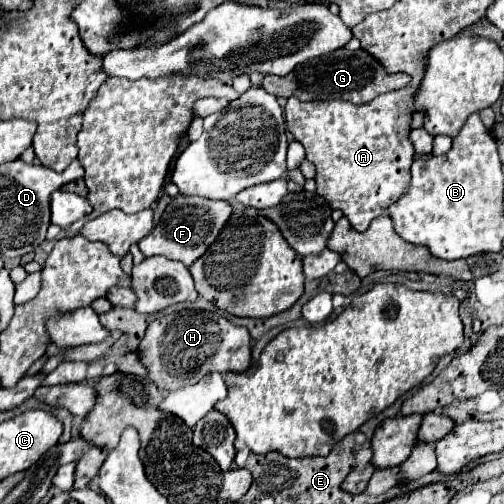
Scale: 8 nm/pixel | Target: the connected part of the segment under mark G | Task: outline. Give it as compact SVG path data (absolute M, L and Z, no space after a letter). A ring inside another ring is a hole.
M339 49L329 55L311 59L307 63L301 63L295 71L291 71L287 77L277 77L277 75L265 75L263 79L263 89L275 97L297 97L301 101L315 101L315 99L343 99L343 101L353 101L355 105L367 103L375 99L381 93L403 89L411 83L411 77L407 73L385 73L385 69L379 65L377 59L373 59L367 51L349 51L349 49Z

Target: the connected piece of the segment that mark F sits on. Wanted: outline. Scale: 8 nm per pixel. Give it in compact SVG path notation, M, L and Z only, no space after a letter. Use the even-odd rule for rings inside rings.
M177 195L165 209L161 221L157 227L139 241L139 249L143 251L145 257L153 255L163 255L167 259L175 259L185 263L187 267L193 265L209 245L213 245L223 231L223 225L231 219L233 207L229 201L213 201L205 197L187 197L187 195Z

